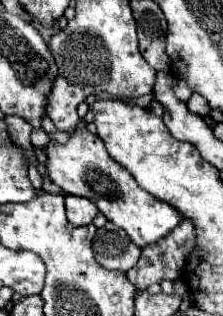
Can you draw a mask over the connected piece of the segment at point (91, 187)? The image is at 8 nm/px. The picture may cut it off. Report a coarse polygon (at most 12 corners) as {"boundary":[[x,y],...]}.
{"boundary":[[86,130],[46,148],[50,180],[94,198],[138,248],[184,218]]}

